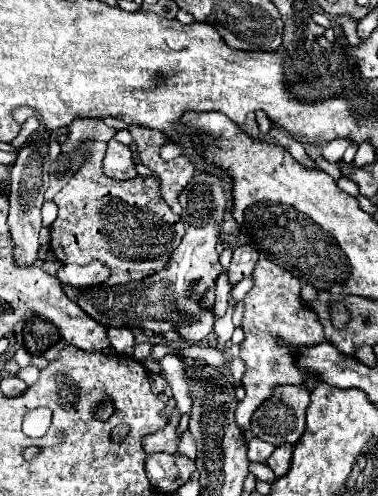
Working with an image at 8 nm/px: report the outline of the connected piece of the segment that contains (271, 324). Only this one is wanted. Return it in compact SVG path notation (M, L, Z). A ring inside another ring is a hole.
M259 259L253 271L255 285L253 289L245 295L245 315L243 315L243 331L245 331L245 341L241 343L241 359L245 361L247 369L243 375L243 383L247 383L247 397L239 401L235 417L239 427L245 431L249 437L249 423L253 411L273 393L275 387L279 385L305 385L313 387L317 383L315 377L301 373L295 367L295 357L293 349L299 347L309 347L323 343L323 327L317 321L313 311L305 311L299 303L299 291L301 291L301 281L293 277L287 269L271 263L269 259ZM277 339L283 339L285 343L277 343Z

